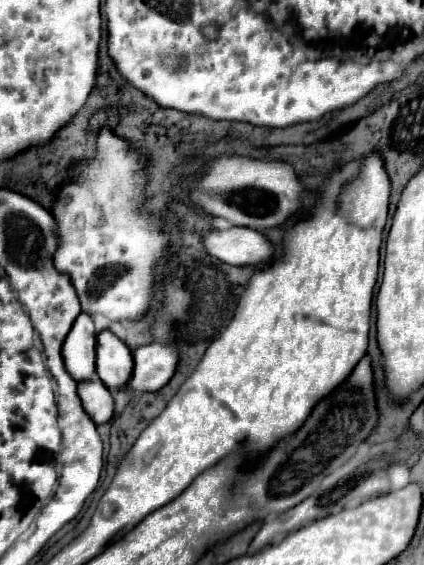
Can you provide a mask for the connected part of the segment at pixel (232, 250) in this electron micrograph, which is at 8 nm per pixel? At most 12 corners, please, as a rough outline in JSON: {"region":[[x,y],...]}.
{"region":[[250,228],[212,230],[210,256],[256,266],[274,256],[272,242]]}

